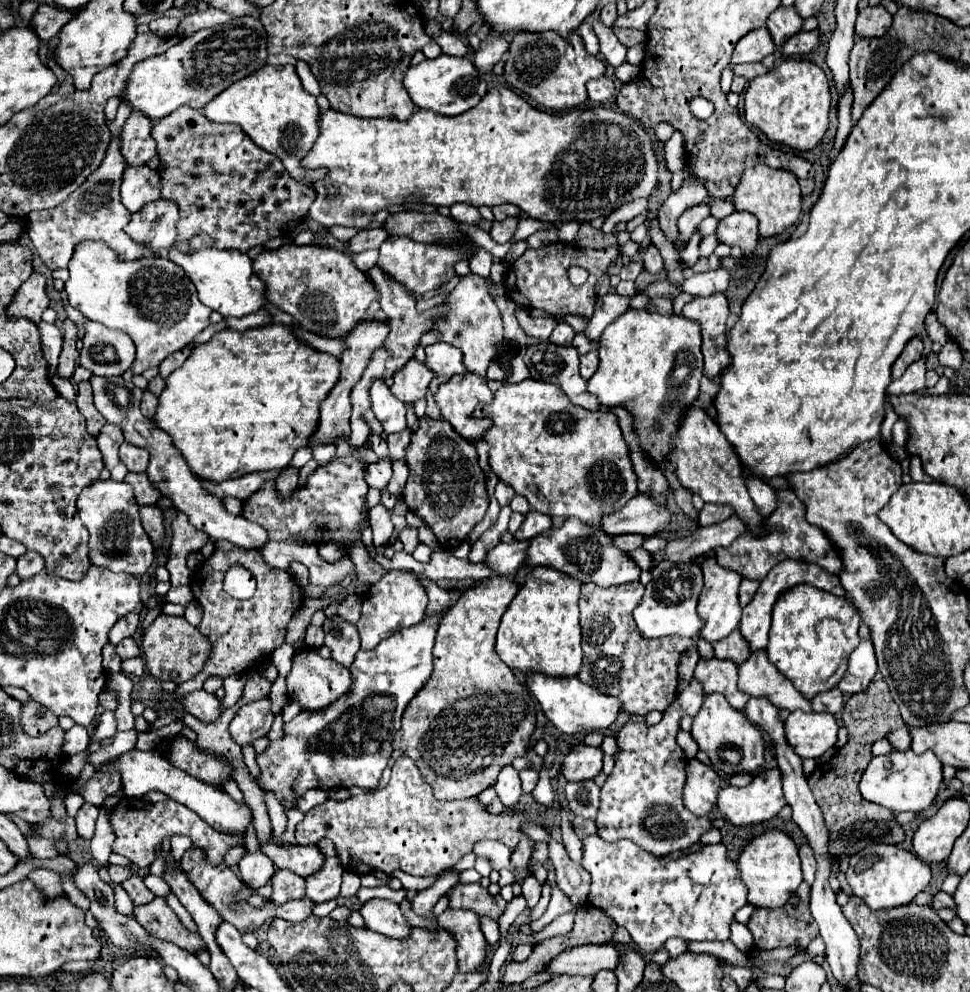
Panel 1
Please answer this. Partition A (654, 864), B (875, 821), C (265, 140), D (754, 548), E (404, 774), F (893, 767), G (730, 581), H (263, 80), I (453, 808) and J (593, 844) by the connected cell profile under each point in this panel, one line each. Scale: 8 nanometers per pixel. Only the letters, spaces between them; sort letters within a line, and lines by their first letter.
A J
B
C H
D
E I
F
G

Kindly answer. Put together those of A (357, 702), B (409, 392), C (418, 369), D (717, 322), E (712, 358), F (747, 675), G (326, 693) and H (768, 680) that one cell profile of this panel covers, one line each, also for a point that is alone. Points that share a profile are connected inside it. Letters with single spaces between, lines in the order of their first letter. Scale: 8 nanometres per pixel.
A
B C
D E
F H
G

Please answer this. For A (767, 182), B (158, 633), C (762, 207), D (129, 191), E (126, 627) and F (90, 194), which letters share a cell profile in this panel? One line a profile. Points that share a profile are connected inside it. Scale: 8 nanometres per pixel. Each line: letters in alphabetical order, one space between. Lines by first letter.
A C
B
D
E
F

